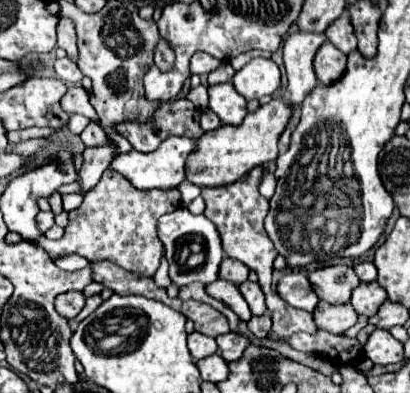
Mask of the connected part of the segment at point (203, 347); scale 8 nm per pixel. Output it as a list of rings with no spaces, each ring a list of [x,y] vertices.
[[[200,332],[188,334],[188,348],[190,348],[190,354],[194,356],[194,360],[206,358],[206,356],[212,356],[212,354],[218,352],[216,340],[214,338],[208,338],[208,336],[200,334]]]

